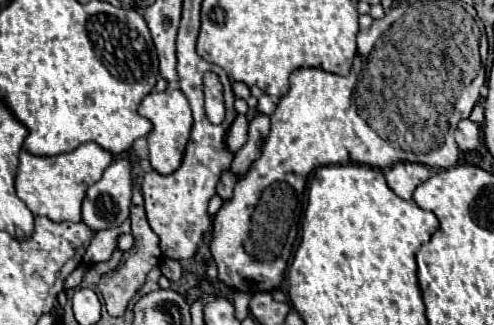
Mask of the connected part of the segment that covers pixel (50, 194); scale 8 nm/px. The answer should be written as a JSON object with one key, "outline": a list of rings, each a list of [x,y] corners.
{"outline":[[[84,143],[78,149],[54,157],[36,157],[20,151],[16,173],[16,193],[34,215],[44,215],[52,221],[80,223],[80,205],[90,185],[94,185],[104,169],[112,163],[112,155],[98,143]]]}

